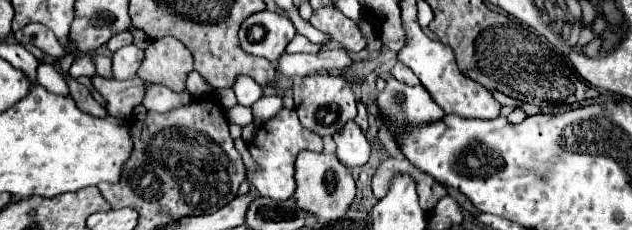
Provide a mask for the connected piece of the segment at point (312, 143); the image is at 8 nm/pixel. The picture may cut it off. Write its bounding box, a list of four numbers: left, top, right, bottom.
[248,109,322,201]

